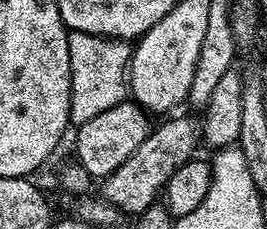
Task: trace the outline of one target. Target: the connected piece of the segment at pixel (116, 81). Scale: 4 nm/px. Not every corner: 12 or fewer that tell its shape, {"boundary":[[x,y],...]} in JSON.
{"boundary":[[68,33],[70,125],[129,94],[130,41]]}

